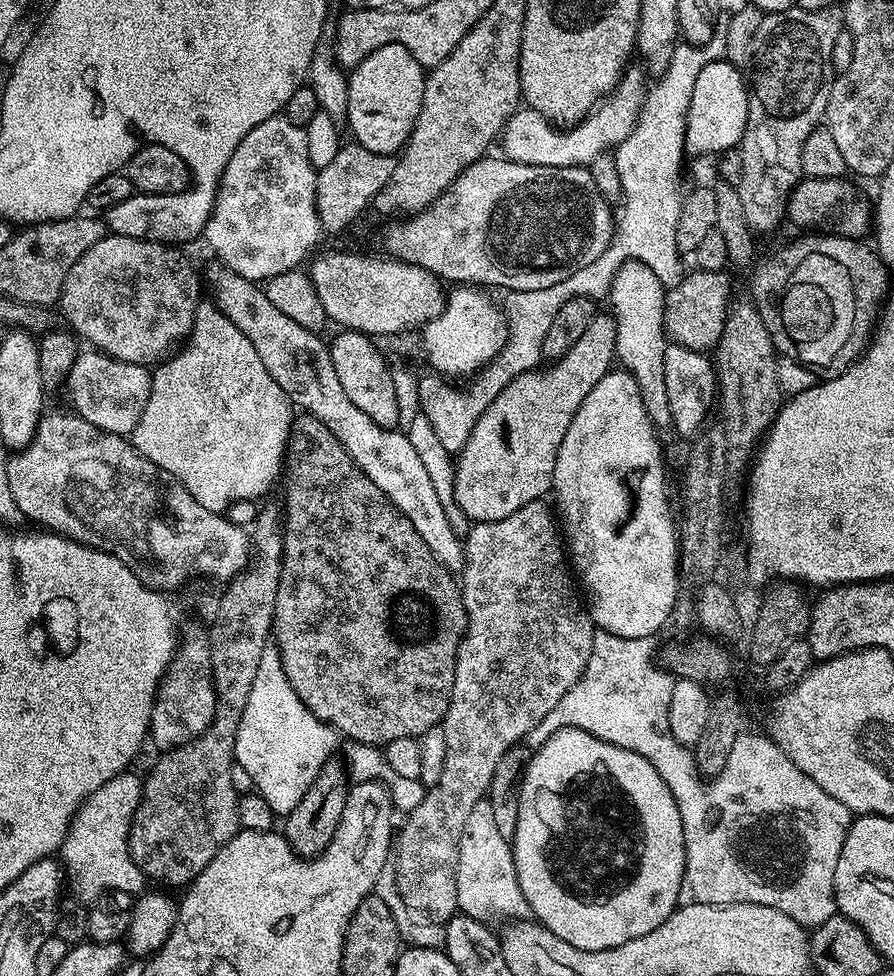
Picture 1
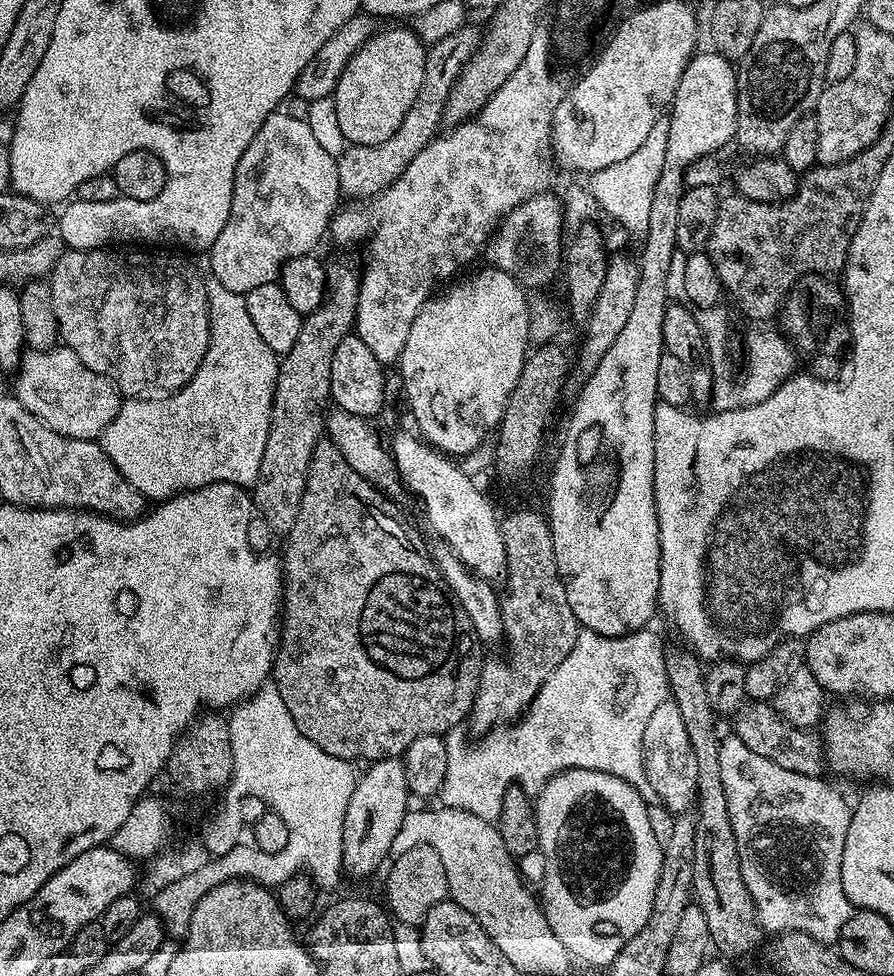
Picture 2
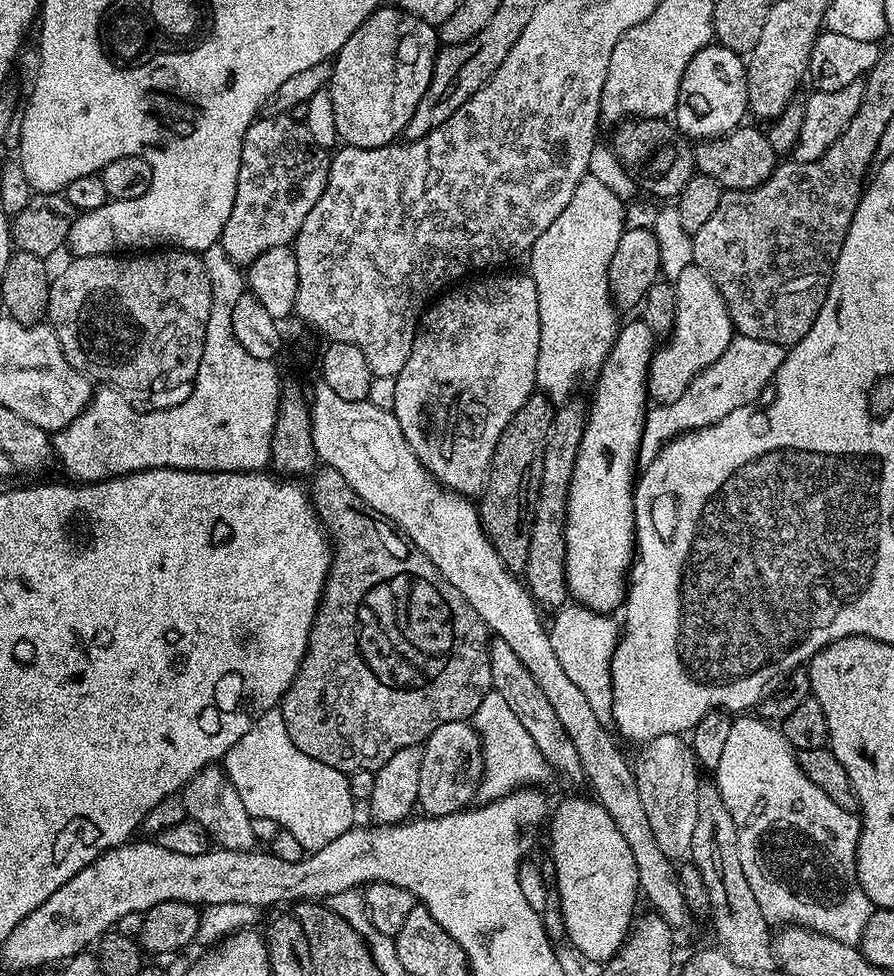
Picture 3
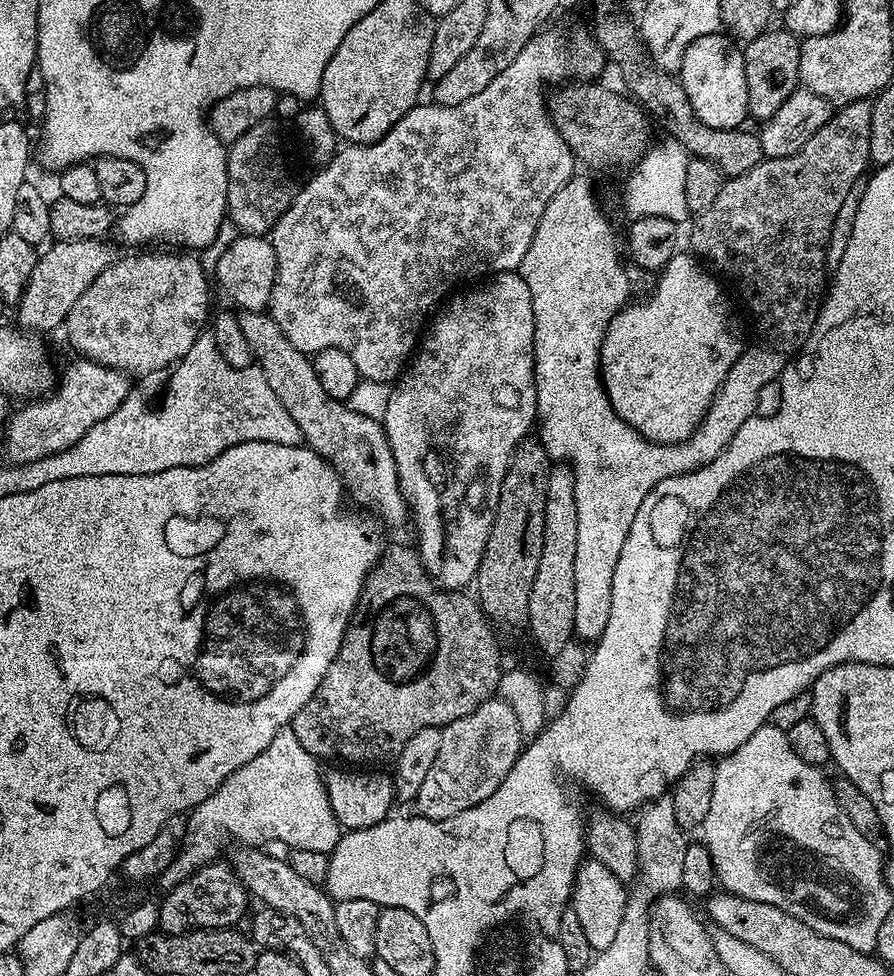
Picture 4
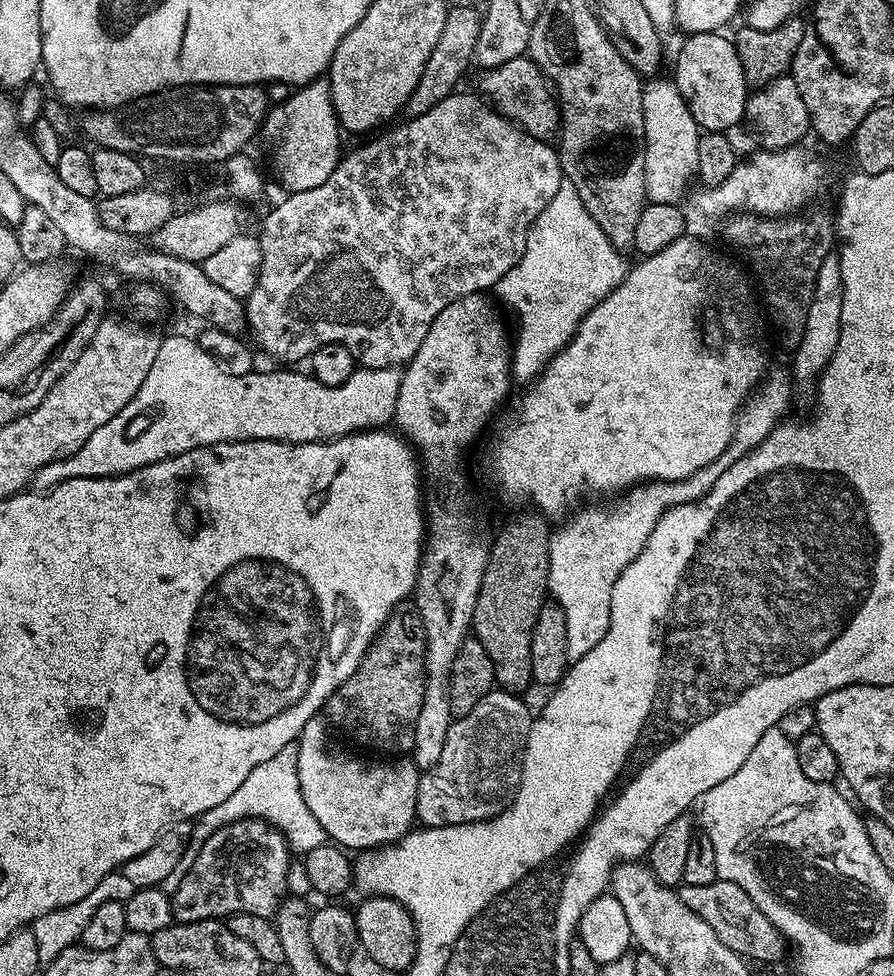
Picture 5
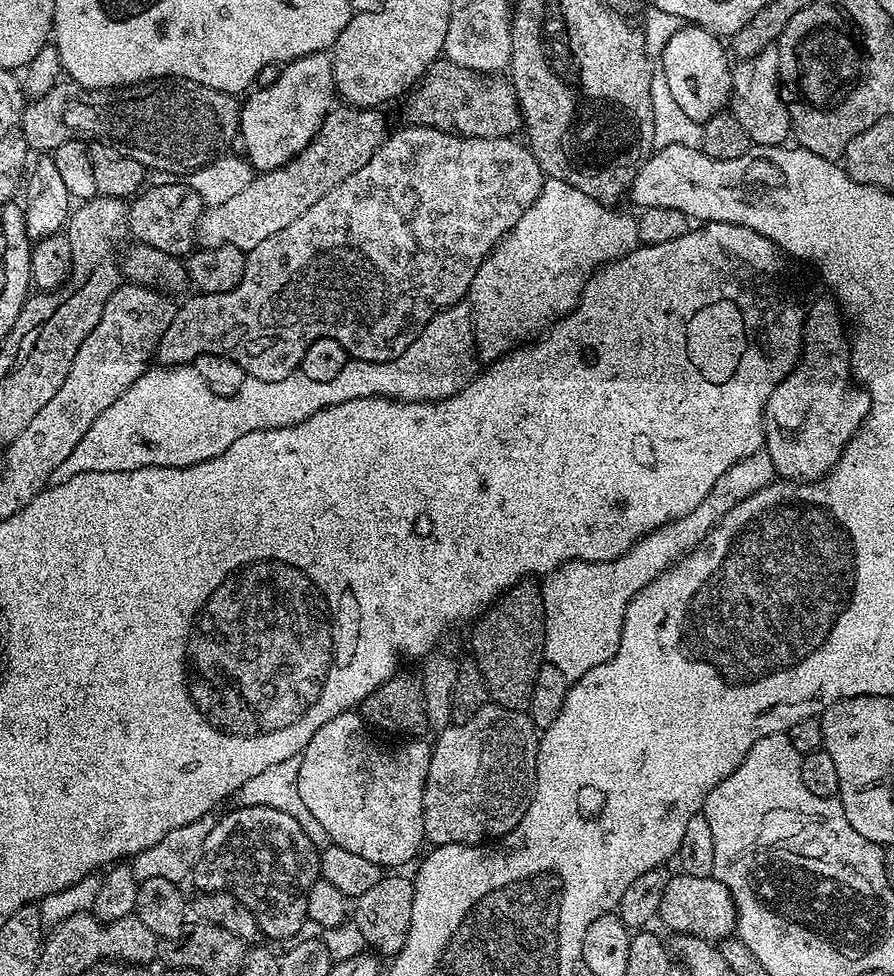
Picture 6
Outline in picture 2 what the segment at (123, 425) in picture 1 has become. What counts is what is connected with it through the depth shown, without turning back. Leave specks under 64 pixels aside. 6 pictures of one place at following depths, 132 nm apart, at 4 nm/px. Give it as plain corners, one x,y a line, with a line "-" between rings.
63,346
45,352
25,351
20,357
20,366
14,373
14,379
16,379
16,389
14,389
16,401
26,410
30,410
30,414
38,417
43,424
50,426
50,430
63,436
96,440
106,430
106,426
114,422
122,403
122,394
115,384
110,383
102,374
94,374
94,370
90,370
90,366
86,366
82,358
74,354
74,350

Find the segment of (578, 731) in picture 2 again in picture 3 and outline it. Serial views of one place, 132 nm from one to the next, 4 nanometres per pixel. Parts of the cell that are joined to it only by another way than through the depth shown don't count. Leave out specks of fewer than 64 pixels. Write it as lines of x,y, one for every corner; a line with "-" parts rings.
489,694
482,698
482,706
478,706
474,717
474,727
480,734
480,745
484,747
484,777
480,780
478,793
481,801
497,800
525,786
540,786
550,776
547,762
538,746
534,746
534,738
526,734
518,718
501,711
495,695

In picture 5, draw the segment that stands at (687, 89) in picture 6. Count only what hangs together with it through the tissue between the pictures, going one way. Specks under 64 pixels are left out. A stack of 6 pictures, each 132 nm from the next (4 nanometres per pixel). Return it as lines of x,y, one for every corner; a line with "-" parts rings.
693,32
680,48
676,56
676,73
674,79
686,106
690,106
690,114
694,114
694,122
704,132
727,133
737,123
743,121
744,108
748,105
750,85
744,71
742,62
738,58
738,50
731,39
728,40
720,32

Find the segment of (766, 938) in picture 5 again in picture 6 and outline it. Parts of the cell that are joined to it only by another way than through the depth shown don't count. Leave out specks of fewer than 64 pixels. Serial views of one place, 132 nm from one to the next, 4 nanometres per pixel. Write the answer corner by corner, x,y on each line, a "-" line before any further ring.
672,874
666,882
666,890
662,890
658,920
669,928
669,933
697,936
703,940
719,942
729,939
735,933
736,903
730,890
726,890
726,886
722,886
722,882
718,882
713,875
694,878

